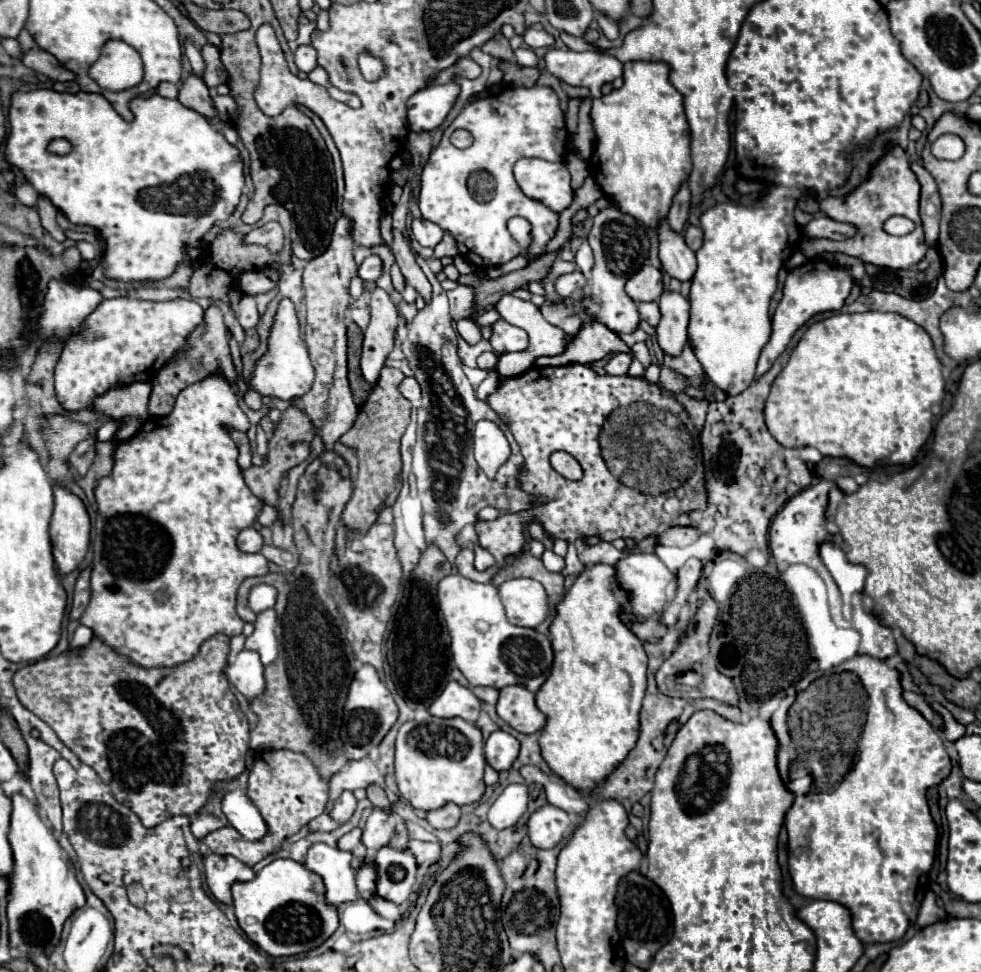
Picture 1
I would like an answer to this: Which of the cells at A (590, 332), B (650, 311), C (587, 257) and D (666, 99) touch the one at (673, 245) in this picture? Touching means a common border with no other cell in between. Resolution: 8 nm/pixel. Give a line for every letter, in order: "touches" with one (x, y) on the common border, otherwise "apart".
A: apart
B: apart
C: apart
D: touches (658, 219)

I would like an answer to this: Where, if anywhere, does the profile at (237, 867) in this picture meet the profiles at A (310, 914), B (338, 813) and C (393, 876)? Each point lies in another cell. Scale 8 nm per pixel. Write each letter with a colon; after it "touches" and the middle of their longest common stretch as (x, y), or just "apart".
A: touches (238, 881)
B: apart
C: apart

